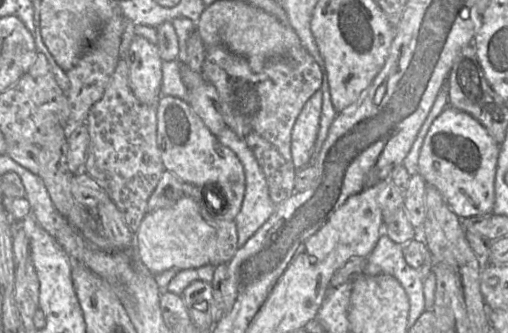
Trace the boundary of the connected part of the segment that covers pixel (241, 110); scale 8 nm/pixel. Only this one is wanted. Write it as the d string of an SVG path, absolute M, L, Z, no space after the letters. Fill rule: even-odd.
M222 45L206 48L201 74L211 83L220 100L223 120L253 152L262 170L269 188L269 195L275 205L279 205L295 192L296 169L291 156L291 132L294 123L307 100L320 89L323 74L315 59L293 60L289 58L271 58L262 70L253 72L245 57L229 51Z

